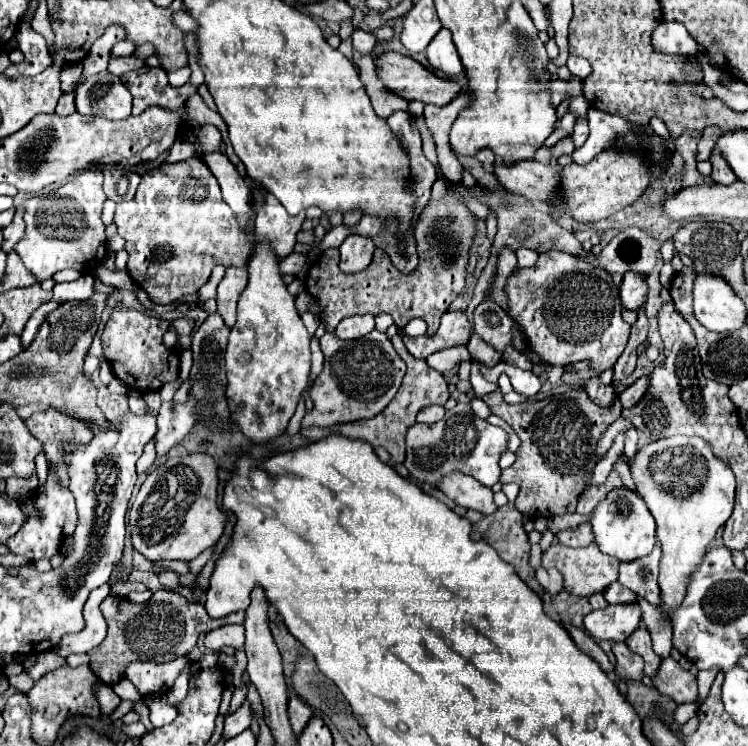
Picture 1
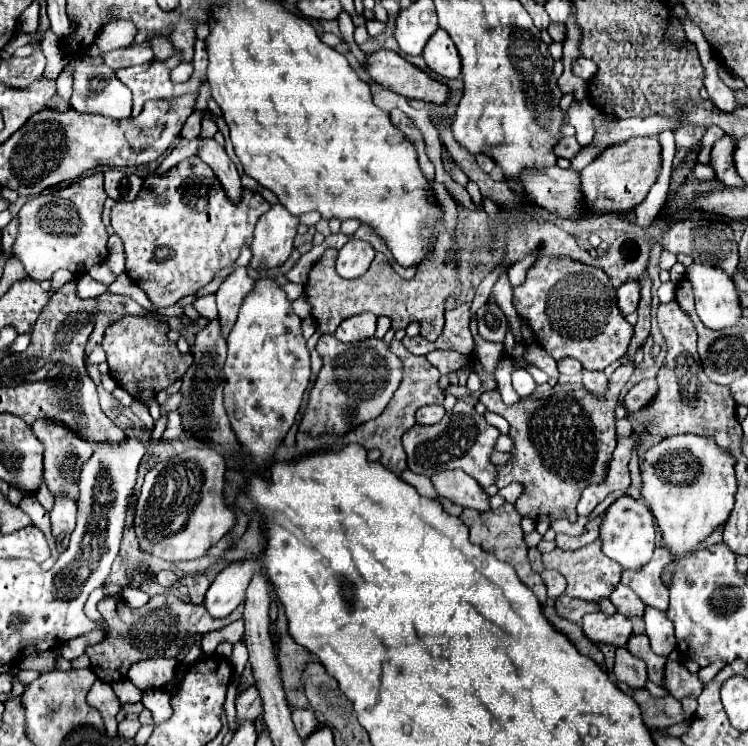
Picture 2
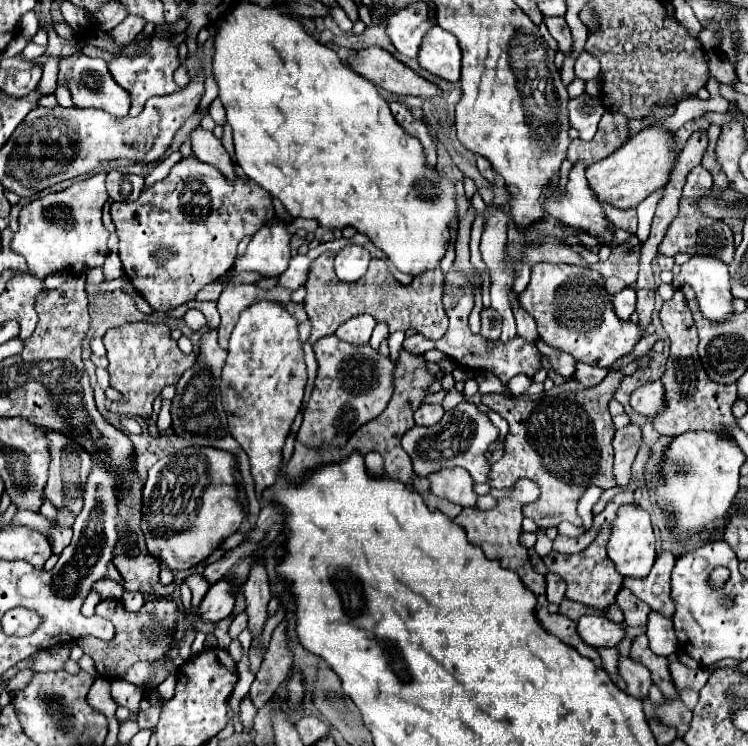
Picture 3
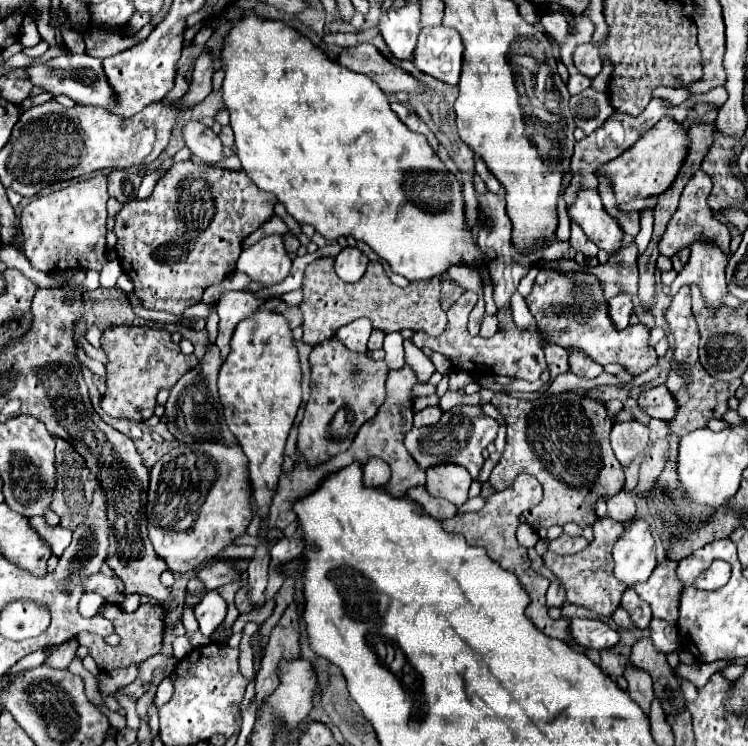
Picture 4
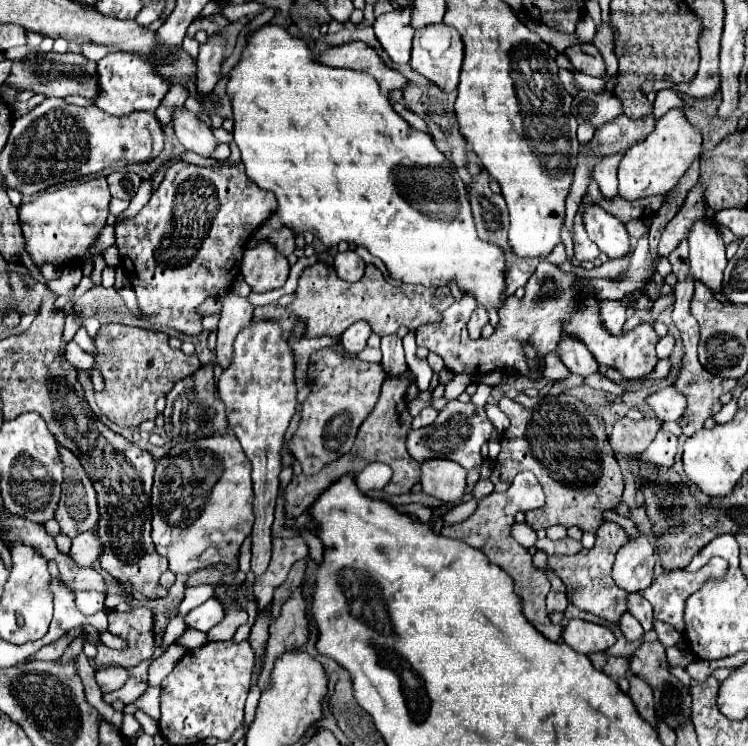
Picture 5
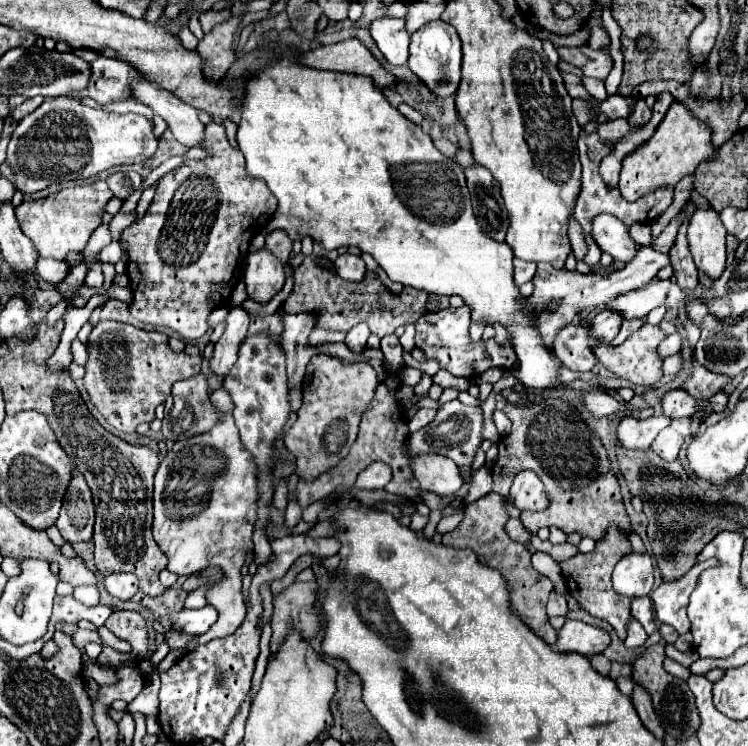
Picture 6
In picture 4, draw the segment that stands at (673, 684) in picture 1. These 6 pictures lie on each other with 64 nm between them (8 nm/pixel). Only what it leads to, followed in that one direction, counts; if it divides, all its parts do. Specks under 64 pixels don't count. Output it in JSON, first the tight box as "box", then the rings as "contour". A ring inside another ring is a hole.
{"box":[676,660,732,688],"contour":[[[716,660],[716,662],[696,662],[696,664],[680,664],[676,668],[676,672],[680,674],[680,678],[688,678],[696,688],[702,688],[708,678],[714,674],[714,672],[720,672],[722,668],[730,666],[732,660]]]}

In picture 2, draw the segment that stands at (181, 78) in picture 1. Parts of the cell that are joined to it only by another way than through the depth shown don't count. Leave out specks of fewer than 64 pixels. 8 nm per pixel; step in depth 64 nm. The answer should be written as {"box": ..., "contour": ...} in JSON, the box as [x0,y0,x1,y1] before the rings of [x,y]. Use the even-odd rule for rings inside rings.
{"box":[170,64,192,84],"contour":[[[180,64],[171,70],[170,74],[171,80],[175,84],[186,82],[190,76],[192,76],[192,64]]]}

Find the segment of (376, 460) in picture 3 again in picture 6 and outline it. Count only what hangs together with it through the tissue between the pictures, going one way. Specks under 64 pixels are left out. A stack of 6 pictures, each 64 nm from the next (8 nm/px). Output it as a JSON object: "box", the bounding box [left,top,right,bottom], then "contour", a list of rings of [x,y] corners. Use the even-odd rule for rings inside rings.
{"box":[356,462,392,488],"contour":[[[372,462],[368,468],[364,468],[356,480],[356,488],[384,488],[392,480],[392,468],[382,462]]]}

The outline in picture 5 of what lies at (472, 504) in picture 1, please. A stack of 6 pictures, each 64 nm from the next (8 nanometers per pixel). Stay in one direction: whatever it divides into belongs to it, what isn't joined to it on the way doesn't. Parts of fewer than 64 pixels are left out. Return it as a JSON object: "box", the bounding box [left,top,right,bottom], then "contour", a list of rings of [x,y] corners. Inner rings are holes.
{"box":[420,460,466,502],"contour":[[[424,460],[420,464],[420,484],[422,490],[444,500],[444,502],[456,502],[464,496],[466,490],[466,470],[460,468],[452,460]]]}

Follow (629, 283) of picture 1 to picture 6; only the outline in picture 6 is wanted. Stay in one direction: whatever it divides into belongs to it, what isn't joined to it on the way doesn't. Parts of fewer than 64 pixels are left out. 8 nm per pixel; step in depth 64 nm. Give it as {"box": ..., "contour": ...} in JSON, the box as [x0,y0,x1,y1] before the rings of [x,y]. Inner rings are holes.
{"box":[590,312,620,344],"contour":[[[598,312],[590,322],[590,336],[598,340],[598,344],[610,344],[612,338],[620,330],[620,316],[616,312]]]}

